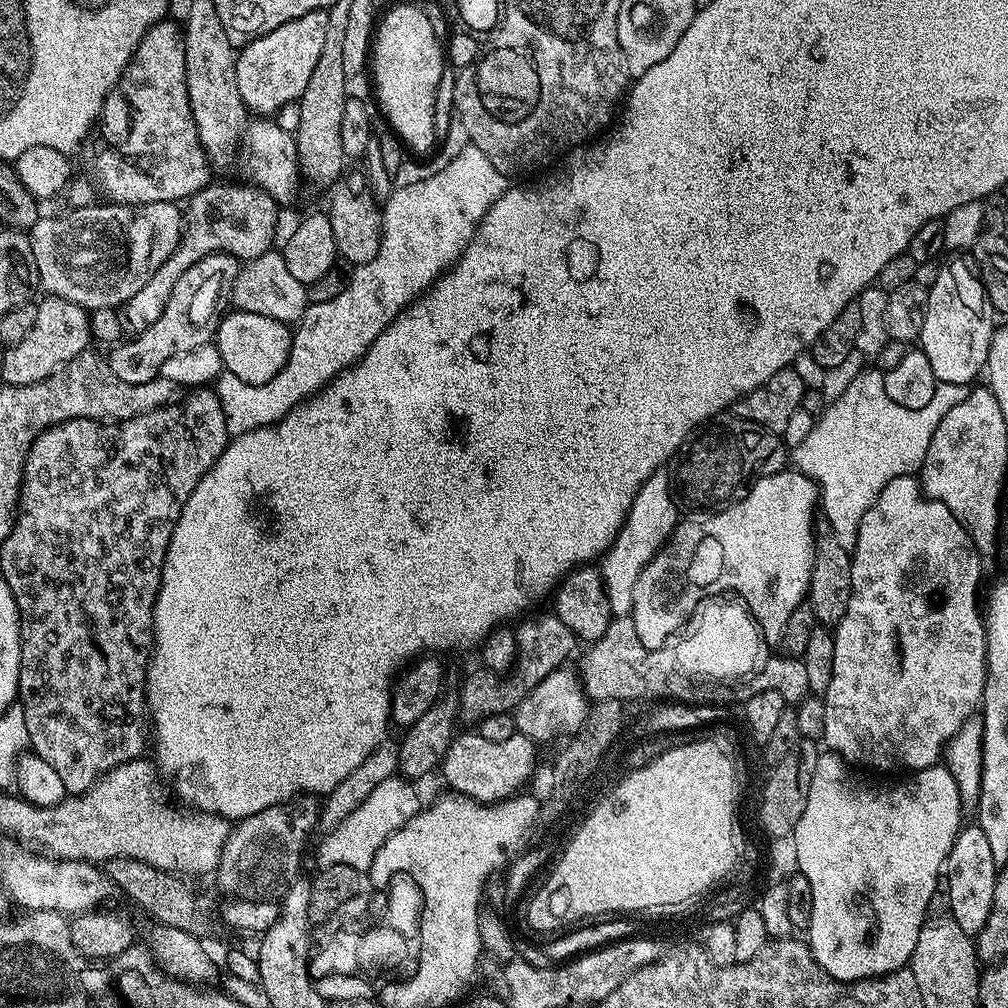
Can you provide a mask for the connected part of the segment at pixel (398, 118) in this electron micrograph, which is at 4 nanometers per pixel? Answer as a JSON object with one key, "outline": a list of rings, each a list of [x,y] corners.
{"outline":[[[396,4],[379,17],[370,53],[370,72],[376,75],[376,96],[388,119],[387,127],[399,136],[409,153],[431,153],[437,147],[436,95],[440,92],[444,64],[446,68],[442,40],[435,36],[420,6]]]}

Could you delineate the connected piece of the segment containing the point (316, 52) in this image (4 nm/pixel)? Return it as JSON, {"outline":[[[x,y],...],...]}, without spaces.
{"outline":[[[324,10],[302,14],[302,18],[294,18],[278,26],[278,30],[270,30],[270,34],[251,40],[239,49],[236,85],[249,113],[260,118],[272,118],[287,103],[299,101],[300,95],[306,90],[306,82],[310,82],[310,74],[314,74],[318,57],[322,54],[327,21],[328,13]]]}

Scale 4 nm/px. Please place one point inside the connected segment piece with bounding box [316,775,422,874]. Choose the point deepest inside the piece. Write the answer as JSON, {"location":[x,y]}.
{"location":[391,804]}

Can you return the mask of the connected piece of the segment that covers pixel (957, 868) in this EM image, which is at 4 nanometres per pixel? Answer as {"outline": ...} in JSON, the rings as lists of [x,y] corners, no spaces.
{"outline":[[[979,826],[961,827],[956,836],[954,846],[950,850],[947,863],[952,864],[952,869],[947,869],[946,884],[948,880],[948,908],[951,918],[966,930],[966,934],[976,937],[986,926],[986,918],[990,918],[990,910],[994,906],[994,890],[998,865],[994,862],[994,853],[990,851],[990,845],[986,834],[982,834]]]}

